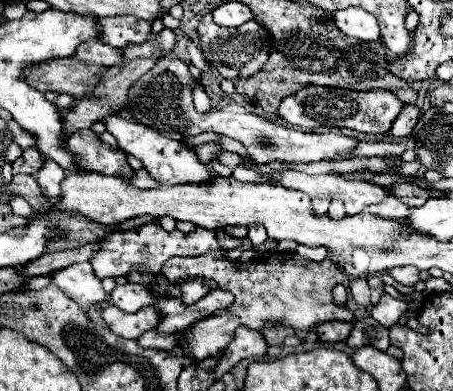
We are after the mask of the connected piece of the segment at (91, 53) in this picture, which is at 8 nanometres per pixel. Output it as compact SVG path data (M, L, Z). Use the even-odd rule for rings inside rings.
M86 41L78 47L76 57L86 63L96 63L102 67L114 67L122 65L122 49L116 49L112 45L106 45L102 41Z

